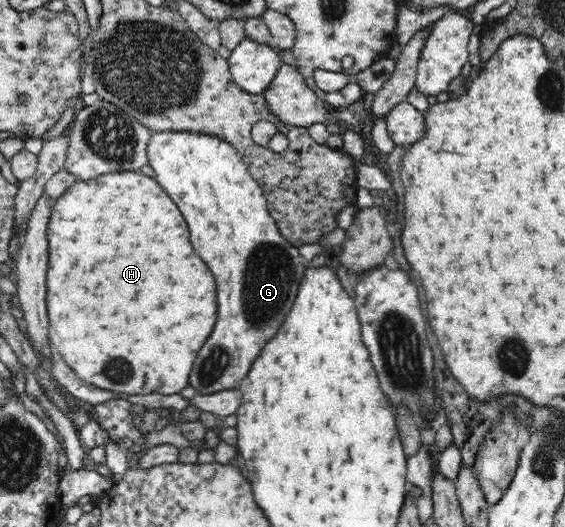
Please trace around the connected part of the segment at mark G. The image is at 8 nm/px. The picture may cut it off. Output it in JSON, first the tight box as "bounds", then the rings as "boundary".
{"bounds":[146,129,306,395],"boundary":[[[150,129],[150,133],[151,138],[146,146],[148,164],[155,172],[156,181],[173,198],[183,218],[187,220],[191,242],[197,254],[207,262],[207,266],[211,266],[217,280],[219,318],[211,340],[207,340],[207,344],[199,352],[195,370],[191,374],[191,384],[201,395],[237,389],[239,380],[244,380],[247,376],[253,360],[259,357],[263,344],[267,338],[271,338],[271,334],[275,334],[275,328],[283,320],[283,314],[291,308],[299,290],[297,286],[303,280],[306,262],[299,255],[298,249],[279,233],[262,187],[249,172],[241,153],[227,139],[175,130]]]}

